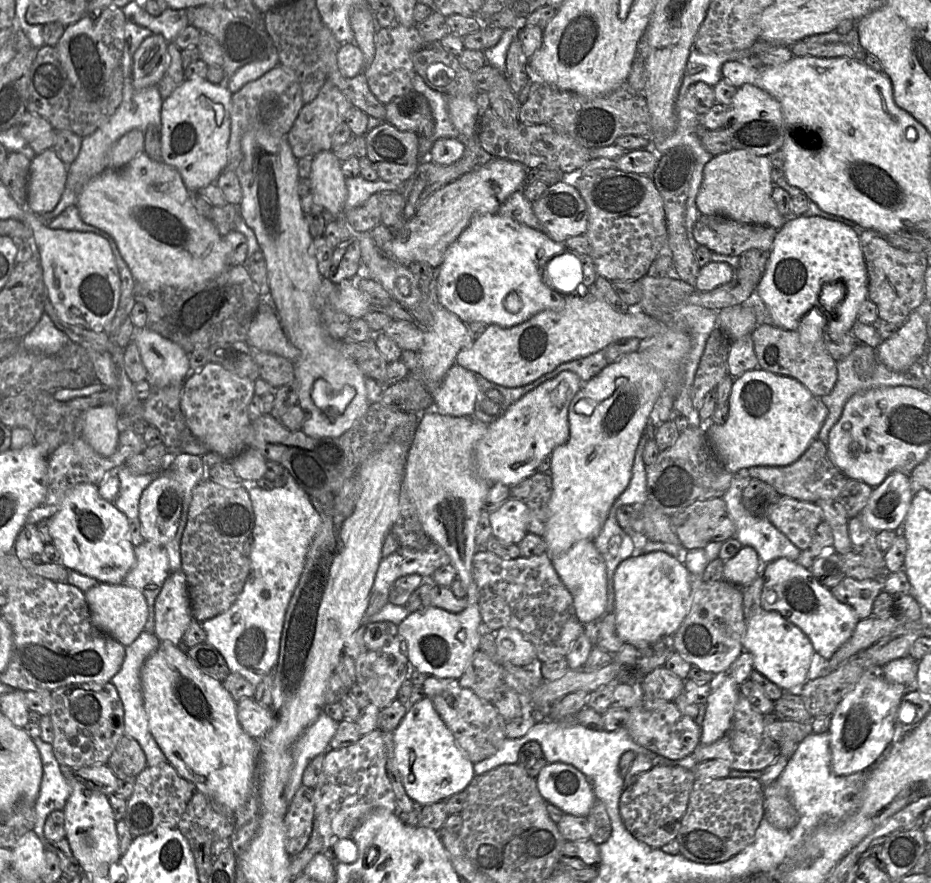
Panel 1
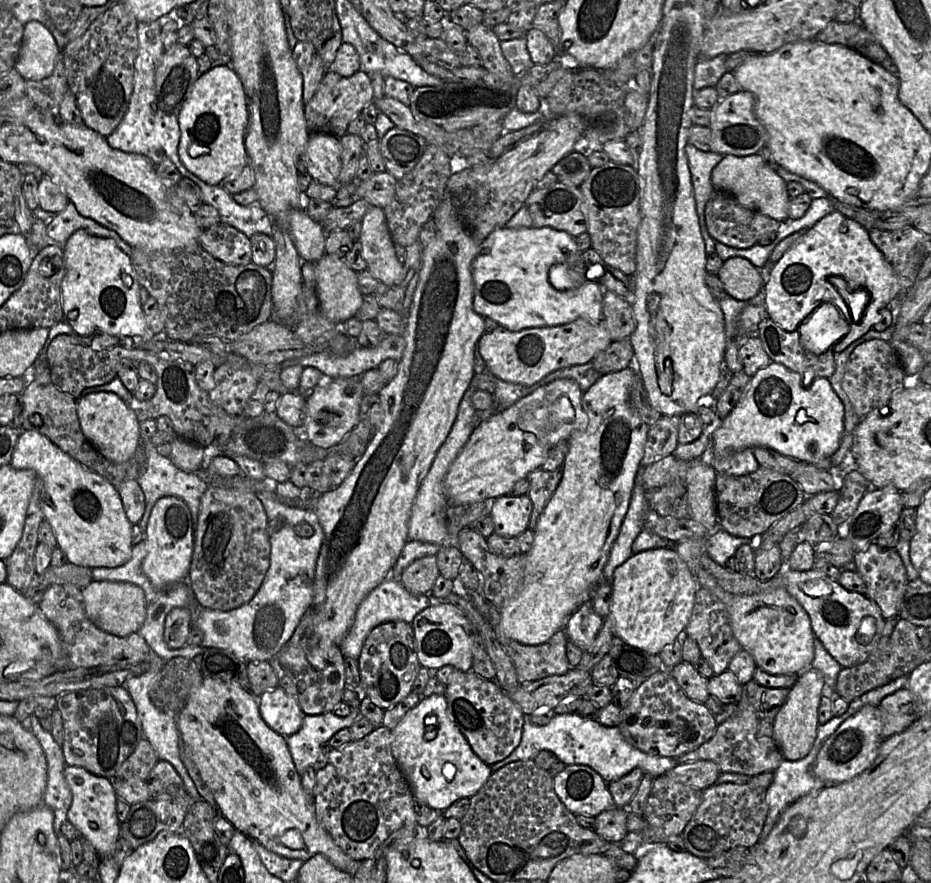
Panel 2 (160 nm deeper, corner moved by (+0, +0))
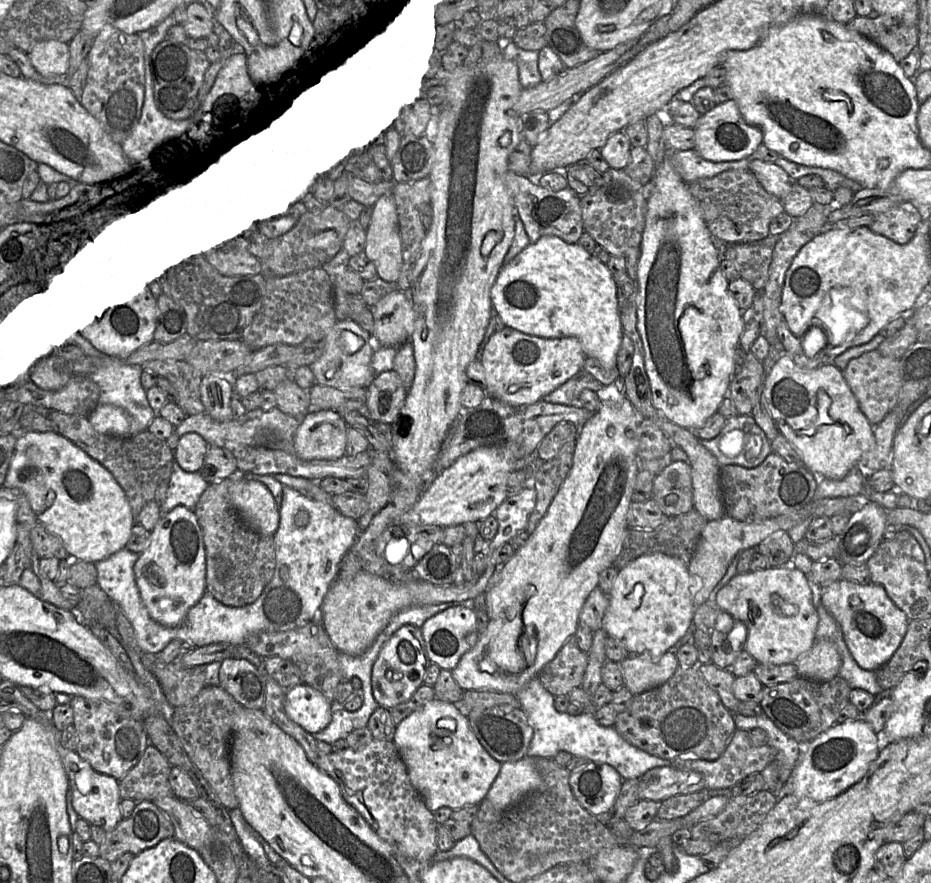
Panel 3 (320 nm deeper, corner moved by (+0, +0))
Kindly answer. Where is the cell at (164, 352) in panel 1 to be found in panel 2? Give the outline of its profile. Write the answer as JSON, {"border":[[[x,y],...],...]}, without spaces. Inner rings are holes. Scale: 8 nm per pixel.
{"border":[[[85,230],[75,231],[63,245],[65,275],[62,280],[62,308],[64,319],[75,334],[104,333],[117,337],[134,337],[134,342],[150,341],[153,331],[148,326],[139,299],[141,285],[133,269],[131,258],[111,238],[89,234]]]}

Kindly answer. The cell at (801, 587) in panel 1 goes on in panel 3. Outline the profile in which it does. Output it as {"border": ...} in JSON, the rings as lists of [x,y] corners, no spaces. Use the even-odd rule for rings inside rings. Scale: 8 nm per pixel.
{"border":[[[843,579],[822,586],[821,604],[837,621],[845,643],[858,665],[877,671],[887,663],[902,643],[909,619],[888,596],[881,585],[859,585]]]}

